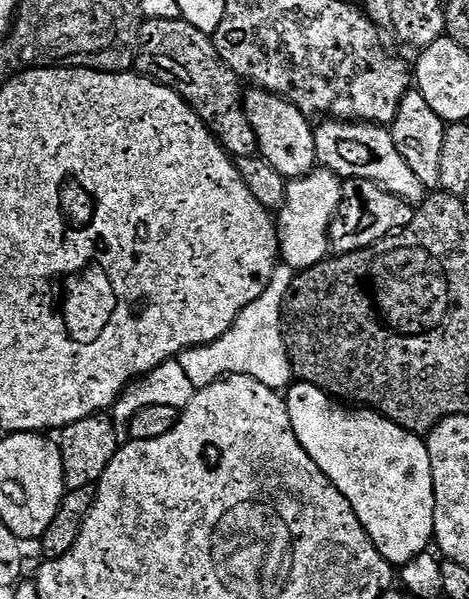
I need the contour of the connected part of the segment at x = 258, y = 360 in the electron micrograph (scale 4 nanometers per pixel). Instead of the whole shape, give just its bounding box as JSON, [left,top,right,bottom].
[179,271,294,390]

